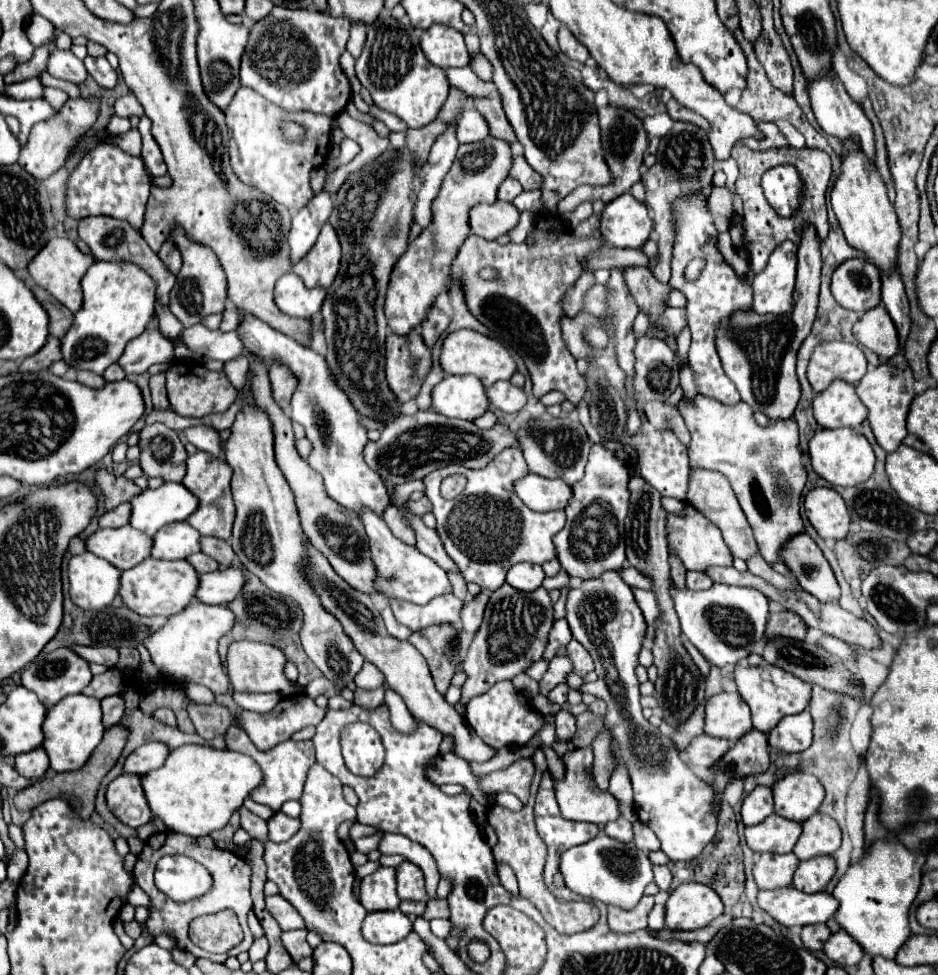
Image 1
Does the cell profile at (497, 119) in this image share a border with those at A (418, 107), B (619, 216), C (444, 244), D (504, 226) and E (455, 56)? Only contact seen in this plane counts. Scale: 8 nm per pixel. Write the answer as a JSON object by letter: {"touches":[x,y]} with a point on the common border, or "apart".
{"A":"apart","B":"apart","C":{"touches":[500,139]},"D":"apart","E":"apart"}

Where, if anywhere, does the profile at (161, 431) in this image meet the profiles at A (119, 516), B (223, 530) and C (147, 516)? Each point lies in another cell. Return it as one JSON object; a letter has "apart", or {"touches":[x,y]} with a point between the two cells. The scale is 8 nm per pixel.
{"A":"apart","B":{"touches":[186,469]},"C":{"touches":[173,481]}}

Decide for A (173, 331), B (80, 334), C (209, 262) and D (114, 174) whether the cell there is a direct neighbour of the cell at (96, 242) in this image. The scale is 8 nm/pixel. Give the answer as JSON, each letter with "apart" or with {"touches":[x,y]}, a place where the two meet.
{"A":{"touches":[162,304]},"B":{"touches":[140,266]},"C":{"touches":[171,291]},"D":{"touches":[112,217]}}

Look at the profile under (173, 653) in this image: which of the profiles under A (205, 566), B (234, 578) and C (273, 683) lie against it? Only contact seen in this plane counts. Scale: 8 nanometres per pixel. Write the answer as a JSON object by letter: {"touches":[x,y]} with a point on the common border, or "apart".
{"A":"apart","B":{"touches":[210,603]},"C":{"touches":[226,674]}}

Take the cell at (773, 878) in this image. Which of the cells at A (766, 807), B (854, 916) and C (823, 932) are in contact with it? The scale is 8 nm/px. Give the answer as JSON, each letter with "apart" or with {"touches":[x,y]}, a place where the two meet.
{"A":"apart","B":"apart","C":"apart"}

